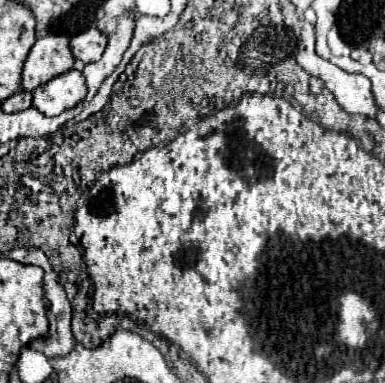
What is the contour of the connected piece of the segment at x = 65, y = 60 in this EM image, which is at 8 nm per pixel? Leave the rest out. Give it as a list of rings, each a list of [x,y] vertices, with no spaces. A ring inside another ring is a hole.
[[[51,34],[35,42],[23,68],[23,90],[33,92],[37,86],[51,78],[65,74],[73,68],[75,56],[71,54],[69,36]]]

